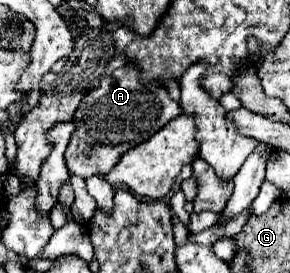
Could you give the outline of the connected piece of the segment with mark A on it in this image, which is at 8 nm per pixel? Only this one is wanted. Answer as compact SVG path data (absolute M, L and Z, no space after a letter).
M127 64L101 80L101 84L81 100L73 118L75 132L65 150L67 168L71 174L81 178L93 174L105 176L111 172L111 168L115 168L115 162L119 162L123 152L135 144L141 144L159 128L163 128L163 124L181 114L179 104L169 96L169 90L163 84L153 80L141 82L139 76L139 68Z

